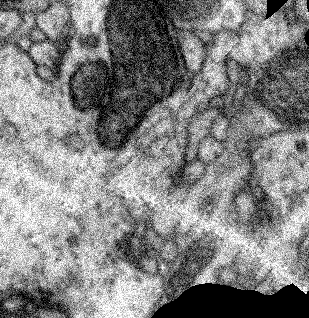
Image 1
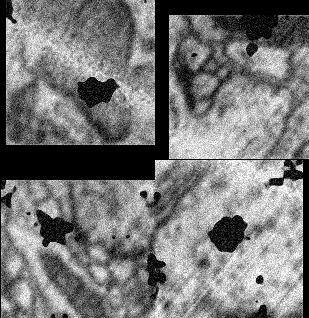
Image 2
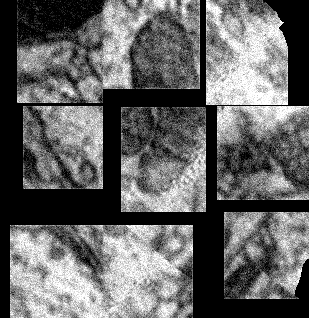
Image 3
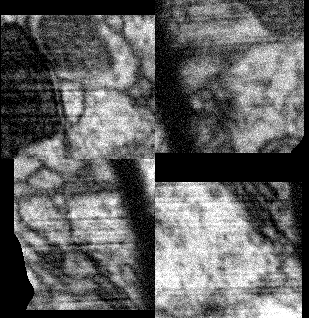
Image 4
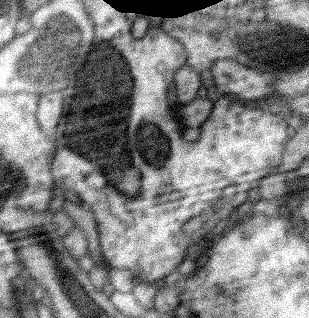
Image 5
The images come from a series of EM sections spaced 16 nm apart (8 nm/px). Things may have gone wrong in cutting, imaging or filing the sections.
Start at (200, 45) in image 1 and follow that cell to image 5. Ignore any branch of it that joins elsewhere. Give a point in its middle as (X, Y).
(48, 113)

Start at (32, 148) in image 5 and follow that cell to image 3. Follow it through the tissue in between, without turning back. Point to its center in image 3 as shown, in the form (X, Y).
(252, 99)

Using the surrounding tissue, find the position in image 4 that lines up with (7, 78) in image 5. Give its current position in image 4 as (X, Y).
(119, 75)

